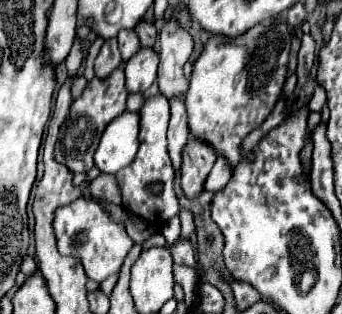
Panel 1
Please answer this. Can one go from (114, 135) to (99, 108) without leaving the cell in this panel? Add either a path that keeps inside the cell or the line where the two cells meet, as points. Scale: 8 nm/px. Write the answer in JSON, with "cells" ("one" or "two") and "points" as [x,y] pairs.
{"cells":"two","points":[[94,167],[94,155],[103,132],[115,118],[118,118],[126,111]]}

